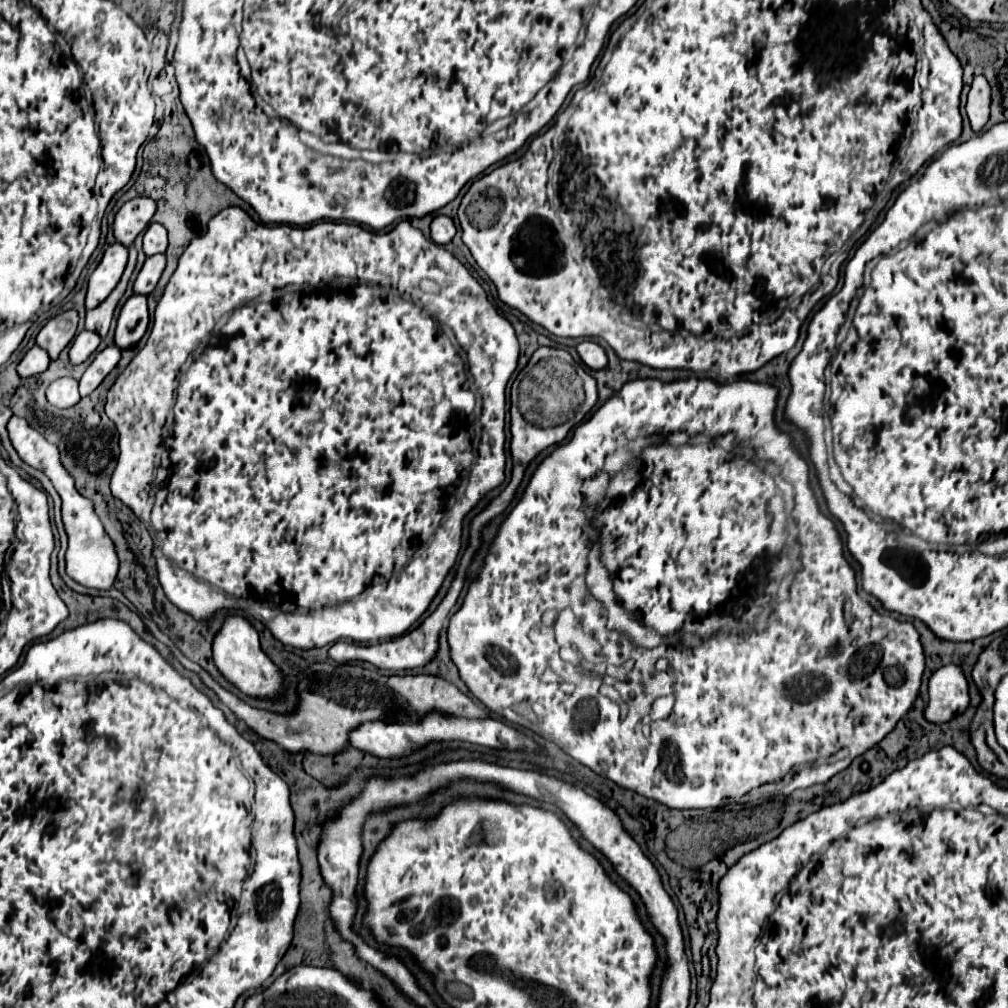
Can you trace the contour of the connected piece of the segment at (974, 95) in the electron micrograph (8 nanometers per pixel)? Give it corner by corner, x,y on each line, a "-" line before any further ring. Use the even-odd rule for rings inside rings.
975,76
973,86
969,90
969,96
967,96
967,106
965,106
967,116
971,120
973,132
981,132
983,126
987,124
987,120
989,120
989,104
991,104
989,84
987,84
985,76

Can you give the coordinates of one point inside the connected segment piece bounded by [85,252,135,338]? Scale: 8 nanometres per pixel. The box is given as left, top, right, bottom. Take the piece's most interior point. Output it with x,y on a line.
98,320

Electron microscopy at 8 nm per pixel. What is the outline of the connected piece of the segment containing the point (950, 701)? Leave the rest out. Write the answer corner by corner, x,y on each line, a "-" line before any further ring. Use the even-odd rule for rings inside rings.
949,664
929,678
929,704
925,718
929,722
949,722
969,706
969,682
961,666

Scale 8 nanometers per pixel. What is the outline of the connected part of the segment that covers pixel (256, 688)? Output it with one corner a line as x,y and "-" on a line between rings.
237,614
225,616
221,628
213,638
213,662
229,682
233,682
241,692
249,696
275,698
283,690
281,674
277,666
263,654
259,646
257,630
243,616
237,616

